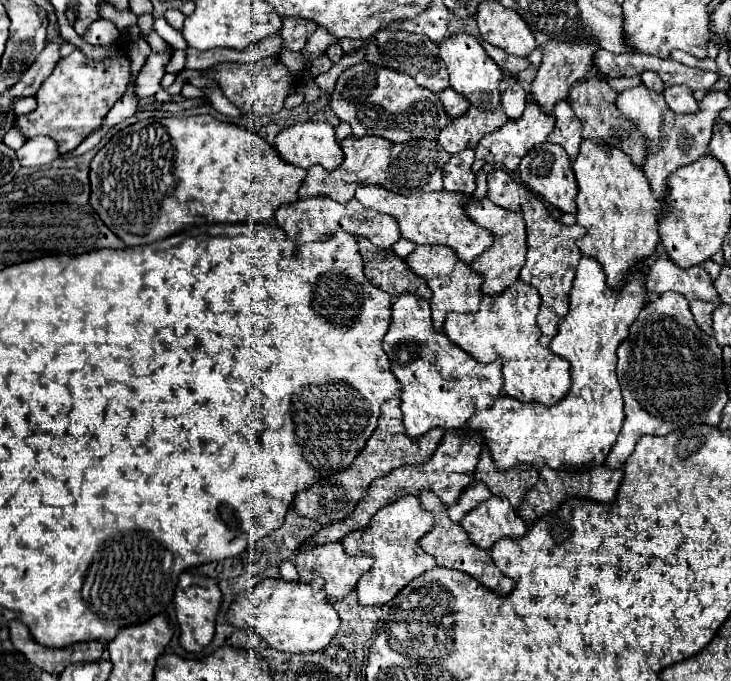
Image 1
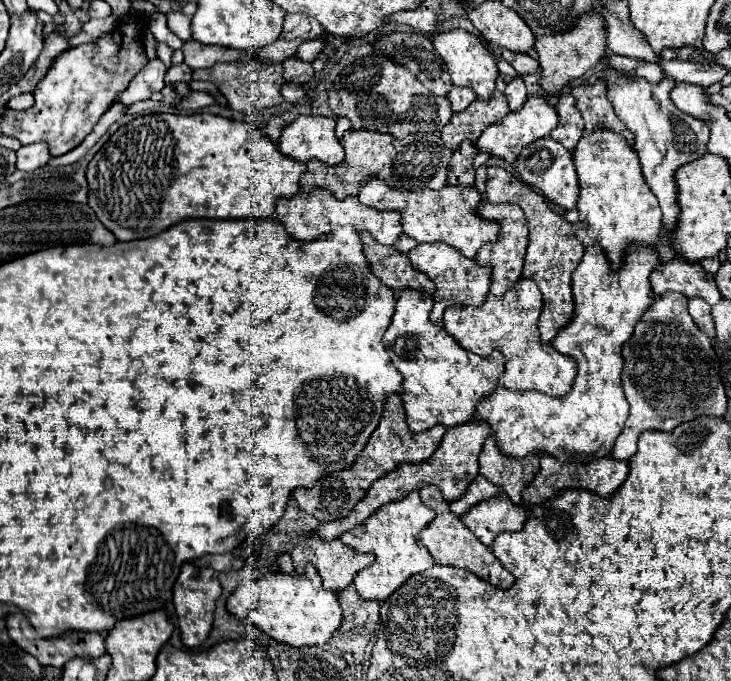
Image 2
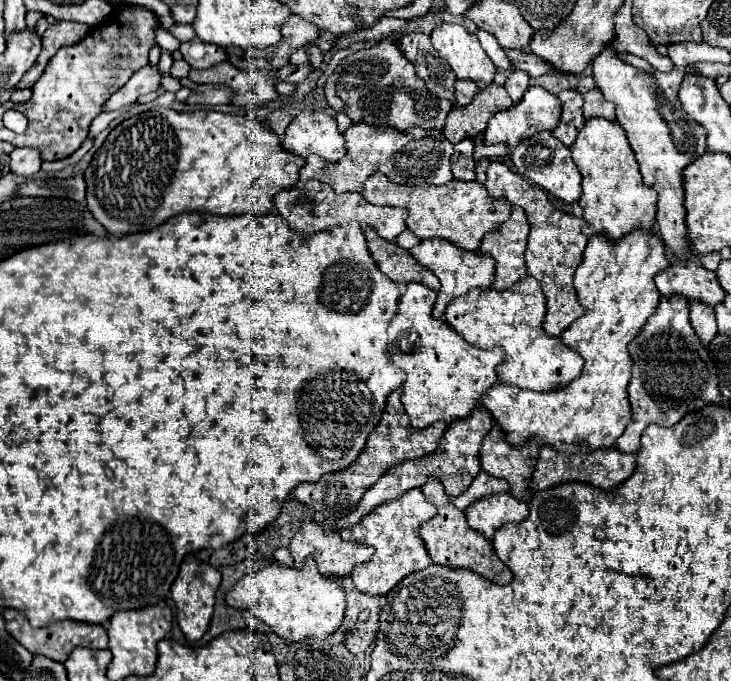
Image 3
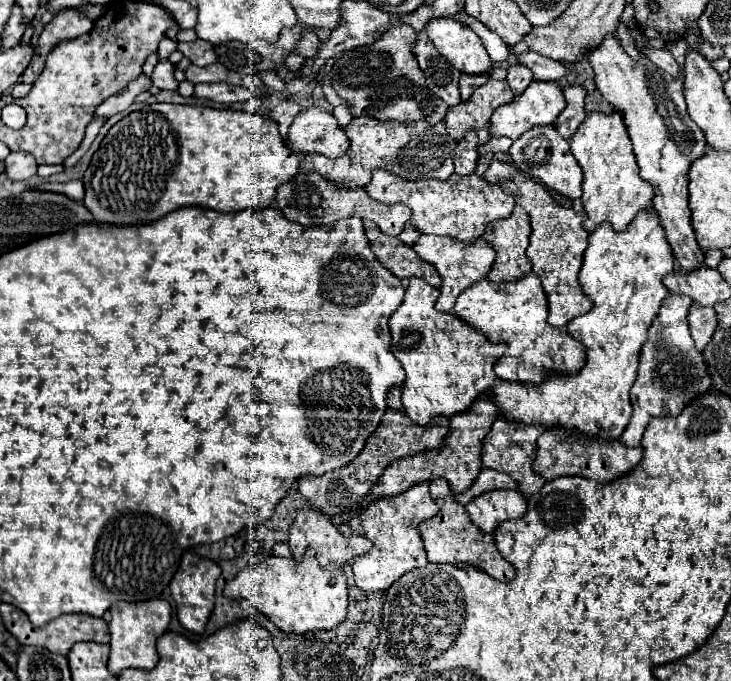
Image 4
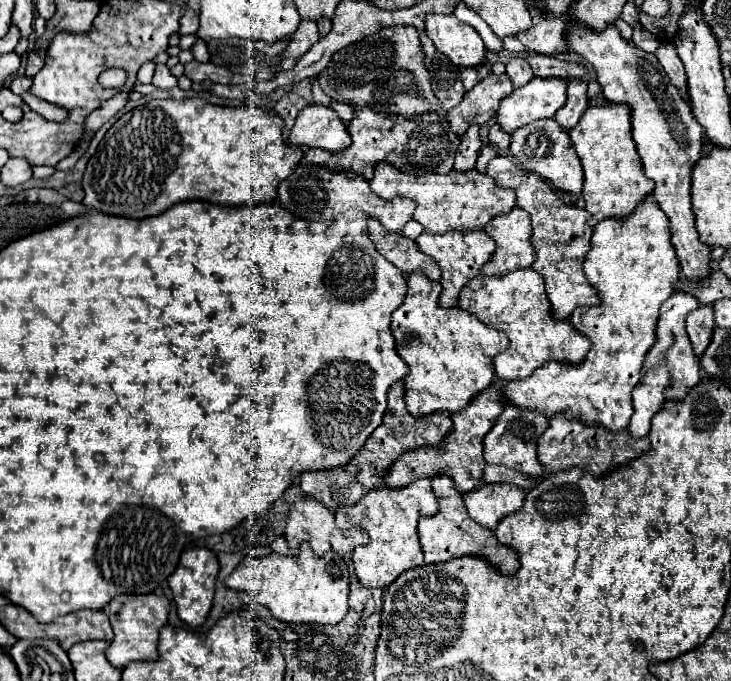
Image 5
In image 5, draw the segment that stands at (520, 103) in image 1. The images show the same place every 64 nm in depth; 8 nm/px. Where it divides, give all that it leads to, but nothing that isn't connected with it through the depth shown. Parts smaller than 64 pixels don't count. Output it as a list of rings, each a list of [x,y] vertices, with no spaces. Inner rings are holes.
[[[520,56],[510,58],[510,62],[506,64],[506,74],[508,74],[508,78],[512,80],[514,88],[520,88],[520,86],[528,84],[528,82],[534,78],[532,68],[530,68],[528,62],[524,62],[524,58],[520,58]]]

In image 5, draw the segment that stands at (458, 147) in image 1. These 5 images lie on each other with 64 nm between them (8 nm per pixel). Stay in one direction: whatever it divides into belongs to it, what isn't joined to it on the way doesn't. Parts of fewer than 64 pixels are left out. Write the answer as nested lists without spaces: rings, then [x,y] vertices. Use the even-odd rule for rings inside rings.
[[[490,74],[484,82],[476,84],[472,92],[464,94],[464,100],[446,112],[446,120],[450,124],[452,134],[462,136],[470,124],[488,124],[496,118],[496,110],[502,98],[510,96],[514,90],[512,82],[508,82],[506,74],[496,76]]]

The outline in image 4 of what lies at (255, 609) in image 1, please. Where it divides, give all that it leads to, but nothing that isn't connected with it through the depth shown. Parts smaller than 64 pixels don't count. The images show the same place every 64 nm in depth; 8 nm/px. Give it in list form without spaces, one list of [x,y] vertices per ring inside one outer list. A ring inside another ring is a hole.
[[[308,552],[302,562],[272,556],[266,562],[242,570],[234,580],[226,584],[226,598],[248,600],[258,612],[262,612],[276,628],[286,634],[306,634],[316,630],[332,630],[346,618],[348,586],[342,568],[318,566],[316,558]]]

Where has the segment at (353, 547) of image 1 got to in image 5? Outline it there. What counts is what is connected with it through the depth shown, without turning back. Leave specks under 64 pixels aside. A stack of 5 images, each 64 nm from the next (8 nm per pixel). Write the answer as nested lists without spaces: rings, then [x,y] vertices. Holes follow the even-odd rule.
[[[416,480],[412,484],[408,484],[404,490],[392,490],[392,488],[376,488],[372,490],[368,496],[364,496],[356,506],[344,506],[344,510],[336,510],[336,522],[352,522],[350,528],[362,528],[368,532],[370,536],[370,544],[354,550],[352,554],[352,562],[354,562],[354,572],[358,576],[358,582],[366,588],[386,588],[390,586],[404,570],[416,568],[424,564],[424,554],[418,542],[418,532],[416,532],[416,524],[420,518],[424,516],[434,516],[438,512],[438,502],[432,494],[432,486],[430,480]]]

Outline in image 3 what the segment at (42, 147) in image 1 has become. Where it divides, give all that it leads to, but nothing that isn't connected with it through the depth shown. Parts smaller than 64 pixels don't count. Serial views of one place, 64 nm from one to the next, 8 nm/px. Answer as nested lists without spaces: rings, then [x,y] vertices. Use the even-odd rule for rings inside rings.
[[[16,148],[10,154],[10,158],[12,158],[10,160],[12,172],[20,174],[20,176],[34,176],[42,164],[40,150],[36,150],[36,148]]]

